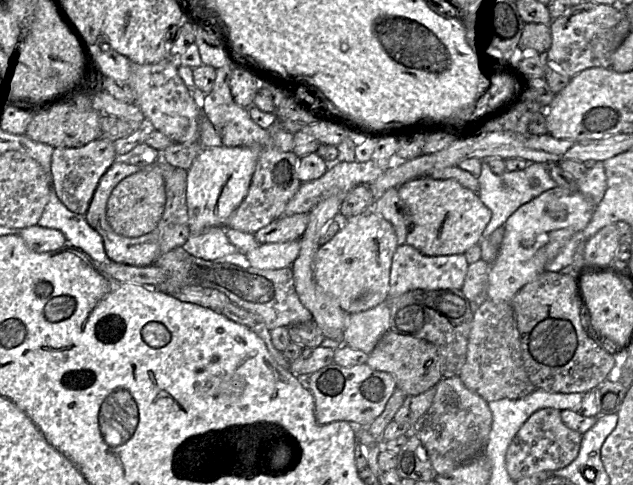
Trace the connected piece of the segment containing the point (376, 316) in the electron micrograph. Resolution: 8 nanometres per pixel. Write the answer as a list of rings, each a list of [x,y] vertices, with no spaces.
[[[387,300],[365,311],[349,314],[344,344],[367,354],[390,329],[390,307]]]

